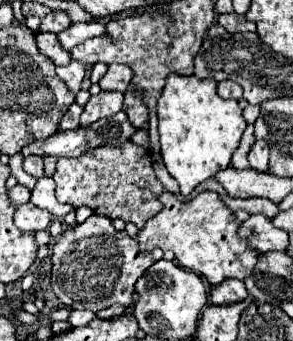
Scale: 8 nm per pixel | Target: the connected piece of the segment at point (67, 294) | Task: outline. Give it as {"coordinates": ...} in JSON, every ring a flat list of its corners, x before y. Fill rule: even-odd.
{"coordinates":[[90,215,84,223,66,229,52,247,52,291,72,309,90,309,94,313,120,303,130,305,136,281,144,271,162,259,162,251,150,253,138,249,126,231,116,231,112,219,106,215]]}

